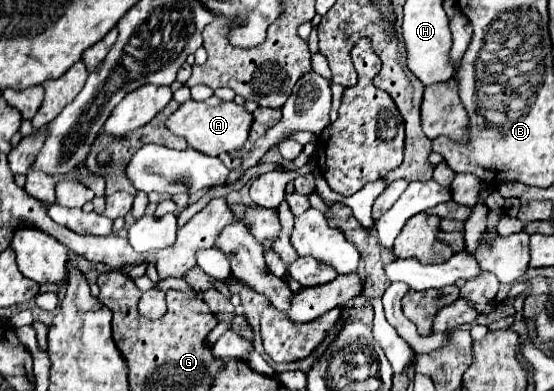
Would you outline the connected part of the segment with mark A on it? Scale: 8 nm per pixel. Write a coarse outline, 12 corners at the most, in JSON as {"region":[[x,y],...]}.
{"region":[[211,96],[183,102],[167,128],[207,156],[239,150],[251,114]]}

